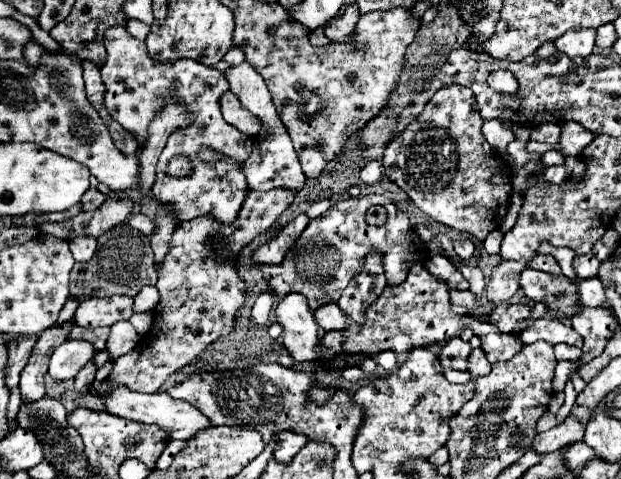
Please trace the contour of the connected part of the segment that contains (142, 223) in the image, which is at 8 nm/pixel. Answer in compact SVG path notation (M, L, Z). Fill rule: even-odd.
M133 215L131 219L129 219L129 225L133 227L133 229L137 229L137 231L141 231L143 235L147 235L147 237L151 237L153 233L155 233L155 223L147 217L147 215Z

